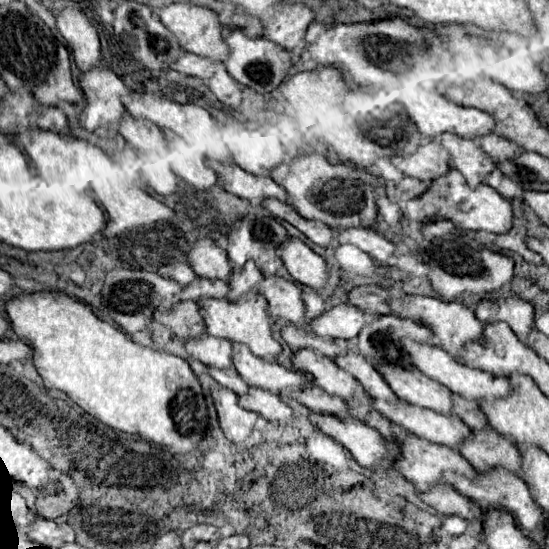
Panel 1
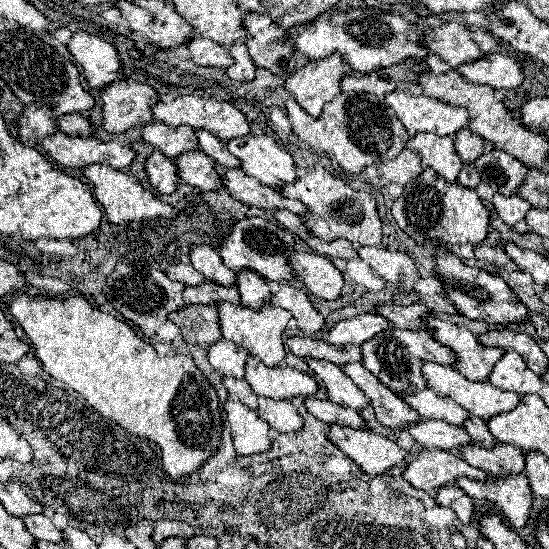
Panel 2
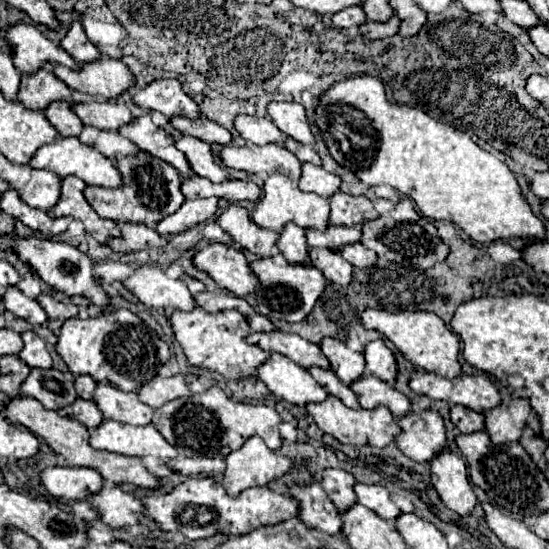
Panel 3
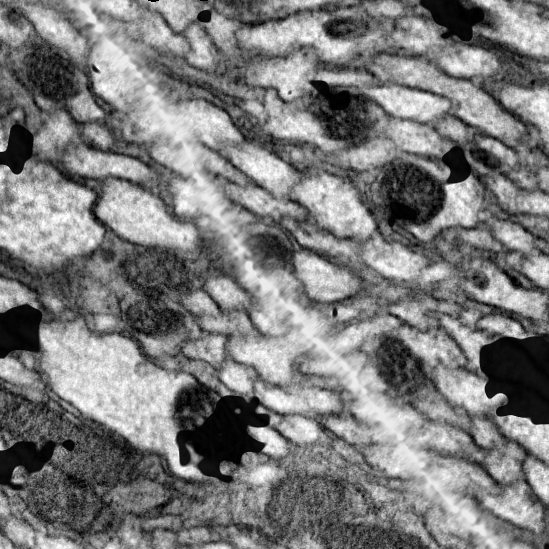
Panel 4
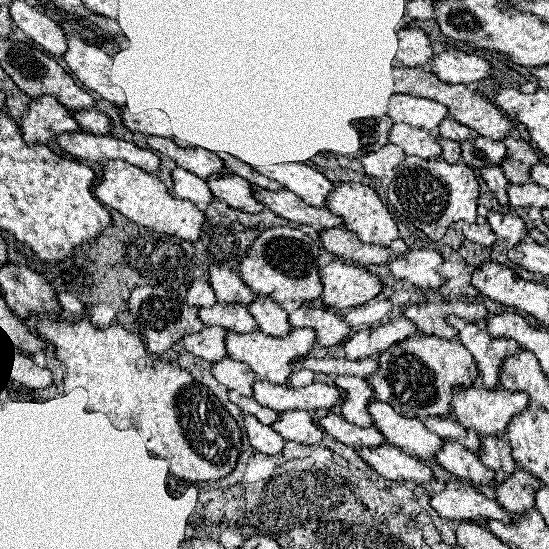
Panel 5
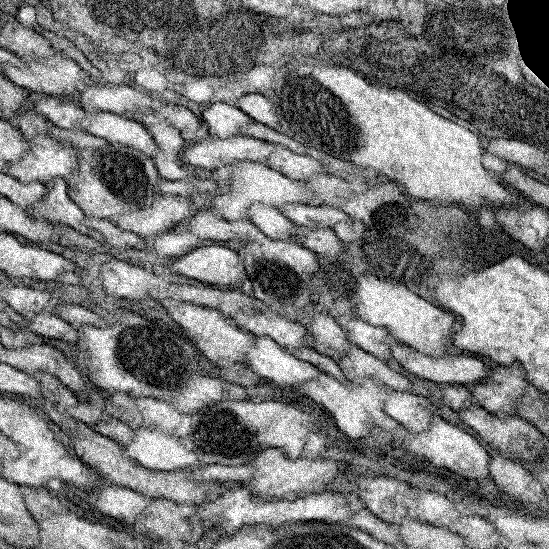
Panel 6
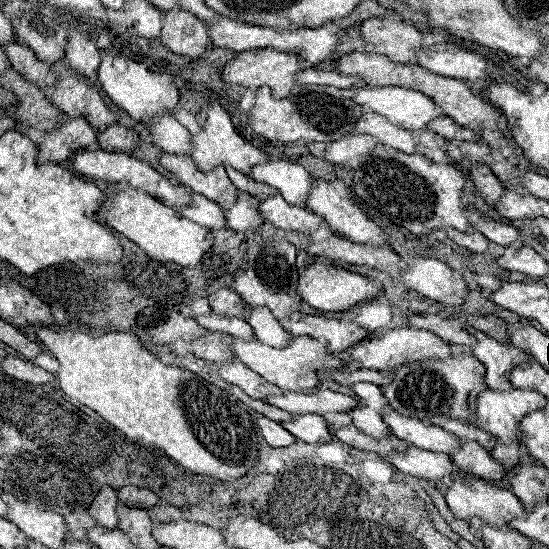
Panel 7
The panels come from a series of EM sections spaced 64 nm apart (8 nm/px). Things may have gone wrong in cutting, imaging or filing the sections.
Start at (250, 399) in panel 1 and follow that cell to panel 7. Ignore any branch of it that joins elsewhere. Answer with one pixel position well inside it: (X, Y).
(312, 430)

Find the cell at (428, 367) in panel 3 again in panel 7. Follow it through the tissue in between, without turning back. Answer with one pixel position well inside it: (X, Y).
(160, 232)

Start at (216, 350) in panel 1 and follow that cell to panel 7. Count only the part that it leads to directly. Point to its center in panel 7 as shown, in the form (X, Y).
(258, 388)

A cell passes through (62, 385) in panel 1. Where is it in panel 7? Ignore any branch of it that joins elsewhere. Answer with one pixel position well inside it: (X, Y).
(195, 423)

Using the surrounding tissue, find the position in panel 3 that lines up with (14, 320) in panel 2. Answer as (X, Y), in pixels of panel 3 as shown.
(548, 220)

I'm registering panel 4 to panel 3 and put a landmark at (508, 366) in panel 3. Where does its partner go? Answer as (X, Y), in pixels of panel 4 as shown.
(48, 185)

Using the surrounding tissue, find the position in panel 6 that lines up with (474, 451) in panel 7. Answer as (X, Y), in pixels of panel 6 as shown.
(61, 117)

